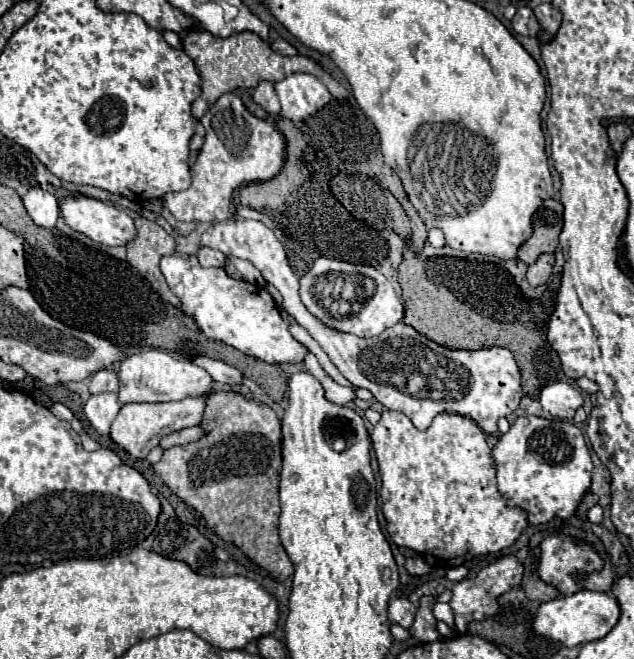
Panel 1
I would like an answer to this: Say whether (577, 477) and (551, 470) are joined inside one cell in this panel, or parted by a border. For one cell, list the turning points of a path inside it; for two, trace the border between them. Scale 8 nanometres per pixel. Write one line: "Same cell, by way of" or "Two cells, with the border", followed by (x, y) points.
Same cell, by way of (563, 477)

